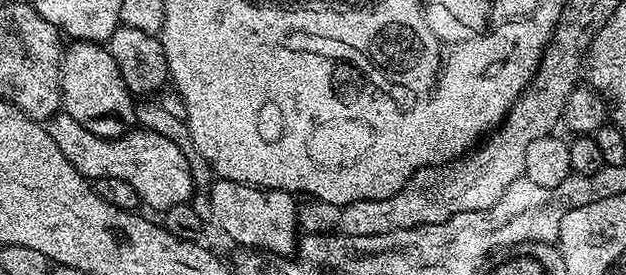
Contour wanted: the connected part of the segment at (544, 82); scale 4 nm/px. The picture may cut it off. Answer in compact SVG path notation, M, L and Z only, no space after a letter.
M552 40L547 41L546 48L542 51L538 71L534 73L530 85L514 101L514 107L506 113L505 118L502 119L502 125L485 135L484 144L486 142L486 146L479 145L445 168L426 166L423 170L418 170L404 184L404 188L400 188L400 192L396 192L384 200L360 200L353 202L350 206L342 207L341 233L348 236L378 236L380 233L396 232L397 229L446 222L460 212L492 208L504 196L508 186L518 177L524 175L524 155L528 152L528 144L532 144L532 140L540 140L555 129L554 125L557 127L561 123L564 104L568 104L568 96L572 96L574 87L579 85L587 53L588 48L585 43L583 45L554 44Z

